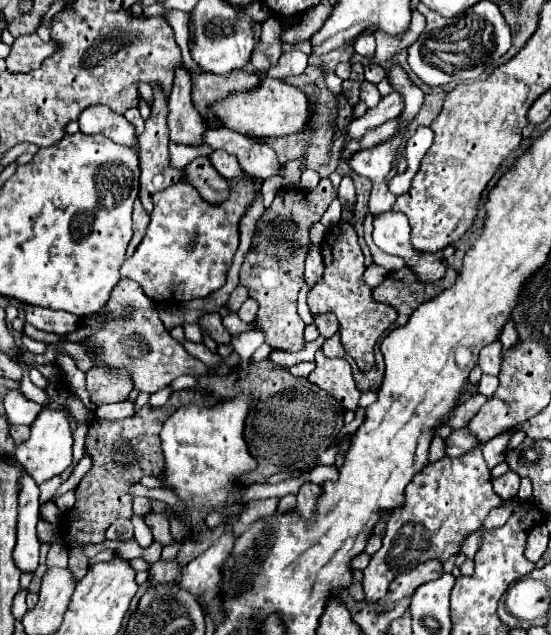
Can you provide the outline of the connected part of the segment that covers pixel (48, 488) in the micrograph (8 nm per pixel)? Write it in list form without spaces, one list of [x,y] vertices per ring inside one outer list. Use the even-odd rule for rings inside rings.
[[[70,467],[68,471],[64,471],[64,475],[58,475],[56,479],[50,479],[48,483],[42,483],[42,485],[40,485],[40,503],[46,503],[46,501],[56,493],[58,485],[64,483],[66,477],[70,477],[70,473],[72,473],[72,467]]]

